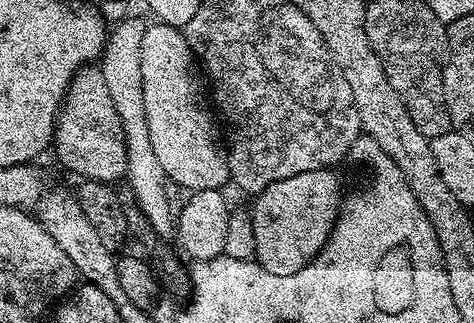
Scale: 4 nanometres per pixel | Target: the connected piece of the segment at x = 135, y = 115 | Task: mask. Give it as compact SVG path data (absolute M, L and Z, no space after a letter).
M122 27L119 31L109 32L105 48L100 56L100 66L104 81L108 84L108 93L116 113L120 113L120 125L124 129L128 165L124 176L130 182L130 191L134 194L133 202L141 211L145 226L150 226L160 238L166 239L175 234L176 211L170 208L170 191L168 180L160 160L152 150L152 137L148 137L148 117L144 115L144 85L140 77L140 45L144 37L137 30L129 31Z

